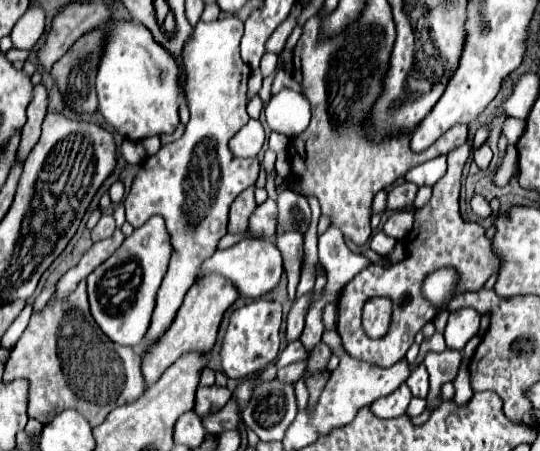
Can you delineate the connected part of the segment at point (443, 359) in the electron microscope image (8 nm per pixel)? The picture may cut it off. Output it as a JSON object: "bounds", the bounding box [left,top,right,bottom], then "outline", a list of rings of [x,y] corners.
{"bounds":[424,351,462,410],"outline":[[[428,351],[424,357],[424,365],[430,375],[430,391],[427,396],[427,406],[432,410],[440,404],[440,389],[444,383],[452,382],[457,375],[462,361],[460,351]]]}

